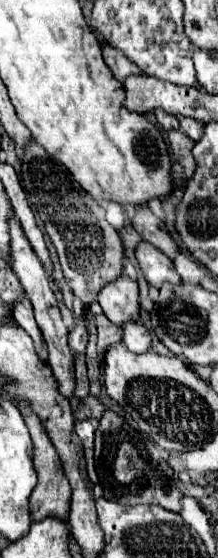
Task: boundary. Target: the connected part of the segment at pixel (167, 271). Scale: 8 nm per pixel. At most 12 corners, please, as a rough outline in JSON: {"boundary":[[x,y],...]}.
{"boundary":[[148,242],[138,246],[136,258],[148,284],[180,284],[172,260]]}

